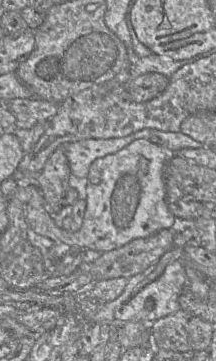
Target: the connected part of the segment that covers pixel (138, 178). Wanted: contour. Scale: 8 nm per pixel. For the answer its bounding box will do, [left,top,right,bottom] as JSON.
[25,139,180,253]

